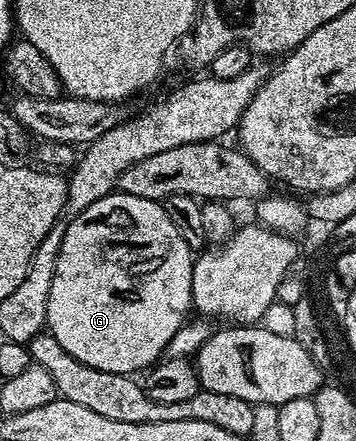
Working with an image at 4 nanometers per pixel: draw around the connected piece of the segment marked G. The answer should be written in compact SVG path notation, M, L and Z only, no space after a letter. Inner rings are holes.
M116 192L97 200L97 204L89 204L81 216L70 219L65 228L65 240L61 240L61 252L57 252L57 268L53 276L53 284L49 288L49 308L47 309L46 329L81 364L89 368L101 368L101 372L117 372L128 376L138 375L155 365L163 357L163 350L173 339L174 333L182 328L188 321L187 310L192 309L191 305L191 264L193 251L182 239L181 232L177 225L167 214L163 204L153 200L145 200L141 196L129 196L122 192Z

